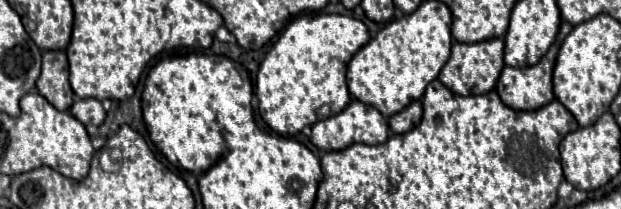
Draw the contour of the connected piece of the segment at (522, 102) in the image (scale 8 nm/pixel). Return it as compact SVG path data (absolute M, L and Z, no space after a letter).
M563 22L556 42L550 46L550 50L540 58L538 64L534 66L524 66L524 68L512 68L512 66L504 66L498 84L496 84L496 92L502 98L502 102L514 110L536 110L548 102L554 100L554 92L552 92L552 68L556 62L556 54L566 36L571 32L573 26L567 22Z

